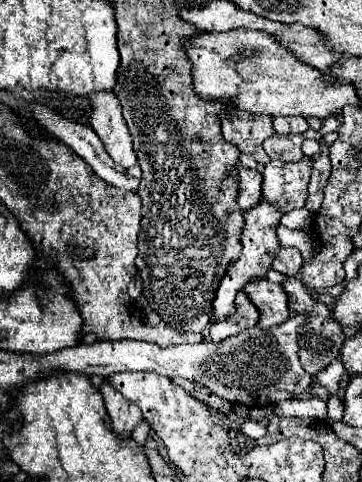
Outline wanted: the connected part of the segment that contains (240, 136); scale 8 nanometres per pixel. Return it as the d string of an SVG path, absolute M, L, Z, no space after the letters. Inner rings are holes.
M229 107L227 117L221 121L221 129L225 141L237 145L241 153L249 153L261 165L269 163L269 155L261 143L275 133L271 115L255 115Z

